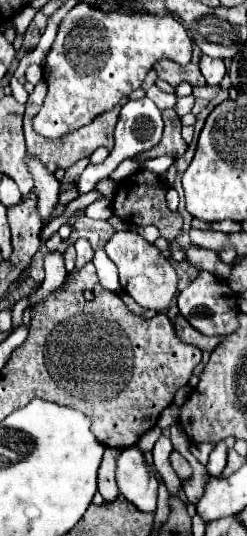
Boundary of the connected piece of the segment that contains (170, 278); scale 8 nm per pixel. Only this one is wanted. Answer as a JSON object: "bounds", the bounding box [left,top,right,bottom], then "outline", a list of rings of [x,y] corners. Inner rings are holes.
{"bounds":[106,230,178,312],"outline":[[[130,230],[116,232],[106,244],[106,250],[108,258],[116,264],[120,272],[120,286],[124,288],[124,292],[128,292],[140,306],[164,312],[178,290],[178,274],[174,266],[168,262],[168,258],[164,258],[154,244],[146,242],[140,234]]]}

